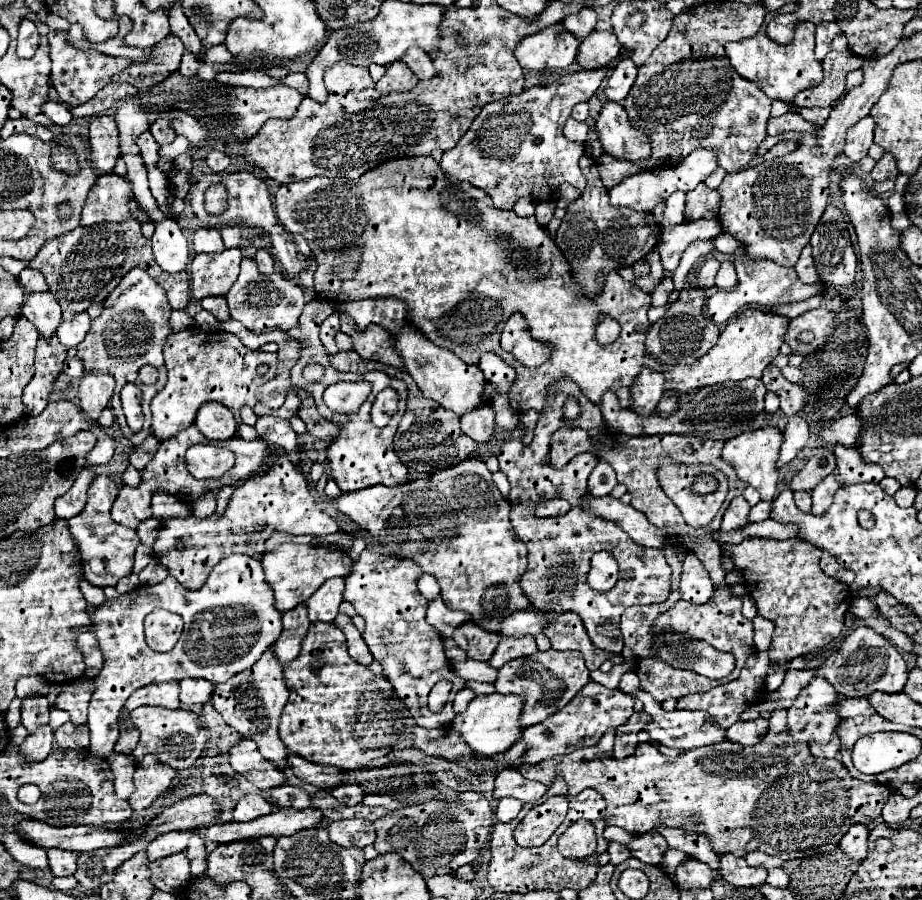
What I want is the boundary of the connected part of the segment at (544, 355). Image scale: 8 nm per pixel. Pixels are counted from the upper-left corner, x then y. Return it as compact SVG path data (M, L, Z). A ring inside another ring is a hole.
M513 313L505 323L501 333L501 347L525 367L543 365L552 352L551 345L531 337L527 319L521 313Z

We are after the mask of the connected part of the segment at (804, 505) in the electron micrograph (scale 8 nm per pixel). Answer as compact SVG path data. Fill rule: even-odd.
M795 491L795 505L801 511L809 513L811 511L811 493L809 491Z

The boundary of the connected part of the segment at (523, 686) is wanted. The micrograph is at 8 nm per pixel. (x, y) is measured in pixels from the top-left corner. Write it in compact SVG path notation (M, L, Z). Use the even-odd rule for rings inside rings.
M537 651L527 657L517 657L507 661L497 675L495 691L497 693L515 693L525 699L523 711L519 715L521 727L529 727L545 721L549 715L561 711L589 681L589 669L581 653L577 651Z

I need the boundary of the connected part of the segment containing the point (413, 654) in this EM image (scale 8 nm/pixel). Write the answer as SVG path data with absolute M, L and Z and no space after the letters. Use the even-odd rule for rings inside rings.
M365 549L351 563L349 575L345 575L343 599L349 601L365 619L365 643L375 661L381 663L383 675L393 685L393 691L397 693L401 703L405 703L417 725L429 729L447 727L455 717L453 697L465 687L465 681L451 673L449 661L443 653L443 639L437 629L433 629L433 625L425 621L427 599L417 589L419 575L421 569L411 559L377 555ZM441 679L453 683L451 701L443 707L441 713L431 713L427 709L427 695L431 687Z

